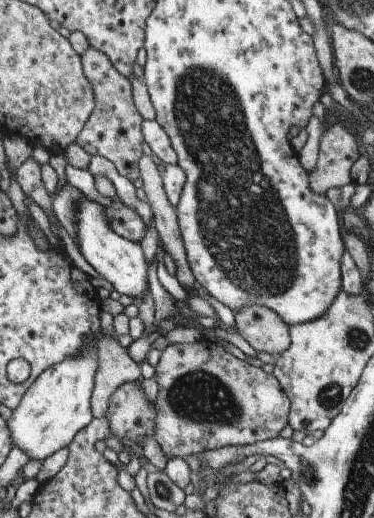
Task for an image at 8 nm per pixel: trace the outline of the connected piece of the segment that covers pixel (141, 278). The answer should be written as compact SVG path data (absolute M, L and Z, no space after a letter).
M83 193L81 196L83 200L77 206L77 240L81 254L96 272L113 284L119 294L125 294L133 300L143 300L150 291L149 264L145 260L143 248L140 243L127 240L111 230L111 224L107 224L105 206L89 199Z

